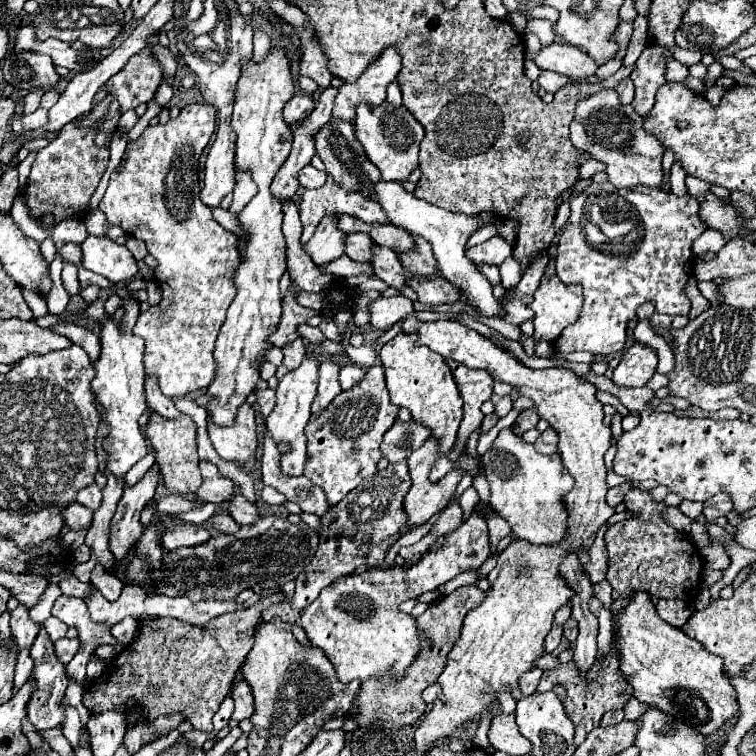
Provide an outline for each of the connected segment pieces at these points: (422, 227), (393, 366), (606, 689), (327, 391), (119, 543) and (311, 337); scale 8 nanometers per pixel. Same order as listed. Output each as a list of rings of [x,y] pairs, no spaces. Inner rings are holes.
[[[378,181],[372,187],[362,185],[358,189],[358,193],[364,195],[364,199],[378,201],[382,205],[382,209],[388,213],[388,217],[390,217],[390,221],[394,225],[398,225],[398,227],[402,227],[402,229],[406,229],[410,233],[422,235],[432,245],[432,251],[434,251],[434,257],[436,257],[436,263],[438,263],[438,271],[448,281],[454,281],[454,285],[458,285],[458,289],[464,291],[466,303],[470,303],[478,313],[486,315],[486,317],[496,317],[498,313],[502,313],[500,301],[492,295],[492,285],[488,283],[488,279],[482,273],[476,271],[474,263],[464,255],[466,241],[470,239],[470,235],[476,233],[480,227],[496,221],[496,217],[492,213],[480,213],[476,217],[476,215],[446,211],[442,207],[430,205],[424,199],[418,199],[414,193],[406,191],[402,183],[396,183],[396,181],[390,181],[390,183]]]
[[[404,333],[396,335],[392,341],[388,341],[382,347],[380,359],[382,359],[382,367],[386,371],[386,387],[390,391],[392,403],[398,407],[406,407],[412,415],[412,421],[428,427],[432,431],[430,439],[434,439],[438,443],[438,459],[432,465],[430,481],[438,483],[446,473],[450,473],[454,469],[460,469],[466,475],[476,477],[482,471],[482,463],[478,459],[468,457],[466,451],[460,455],[458,461],[448,459],[448,453],[454,449],[458,425],[462,419],[462,397],[454,385],[450,367],[444,363],[444,359],[426,347],[418,347],[416,337],[404,335]]]
[[[612,651],[602,663],[594,663],[590,673],[586,673],[586,677],[582,677],[582,673],[578,673],[578,669],[574,669],[574,663],[564,663],[564,665],[558,665],[558,667],[554,667],[550,671],[544,671],[542,677],[540,677],[540,683],[536,687],[536,693],[554,691],[556,685],[564,685],[566,687],[564,707],[566,707],[568,717],[576,725],[576,735],[574,735],[576,745],[580,745],[586,739],[586,735],[594,727],[600,725],[600,719],[602,719],[602,715],[606,711],[624,707],[626,701],[632,697],[630,685],[626,685],[626,681],[622,681],[618,677],[618,661],[614,661],[614,653]]]
[[[324,361],[320,365],[320,383],[318,383],[318,393],[314,397],[312,403],[312,413],[322,413],[322,409],[326,409],[326,405],[330,405],[330,401],[342,391],[340,389],[340,381],[338,381],[338,371],[340,371],[340,363],[336,361]]]
[[[154,465],[134,487],[126,487],[124,495],[118,503],[118,511],[110,525],[110,551],[114,557],[114,565],[120,565],[130,549],[142,535],[140,511],[154,497],[154,489],[158,483],[160,469]]]
[[[306,323],[300,324],[297,330],[302,338],[308,339],[313,344],[320,344],[325,337],[318,327],[311,327]]]

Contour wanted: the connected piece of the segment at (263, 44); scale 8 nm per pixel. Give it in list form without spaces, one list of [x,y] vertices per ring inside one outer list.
[[[256,30],[253,35],[253,55],[252,61],[260,63],[270,51],[270,38],[262,30]]]

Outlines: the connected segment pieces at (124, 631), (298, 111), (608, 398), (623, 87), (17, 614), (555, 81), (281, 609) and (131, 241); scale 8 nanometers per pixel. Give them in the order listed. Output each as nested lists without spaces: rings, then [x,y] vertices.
[[[126,617],[122,621],[115,624],[110,632],[112,636],[123,646],[132,643],[138,631],[137,621],[132,617]]]
[[[294,95],[286,105],[284,105],[284,121],[288,125],[296,125],[298,121],[304,121],[314,109],[314,101],[308,95]]]
[[[597,390],[596,398],[603,405],[610,404],[611,406],[613,406],[616,409],[616,411],[619,412],[623,417],[629,415],[630,413],[629,410],[619,401],[618,398],[608,393],[607,391]]]
[[[626,77],[624,81],[620,81],[618,87],[616,87],[616,91],[618,91],[622,103],[632,103],[632,99],[634,99],[634,85],[632,85],[630,77]]]
[[[18,605],[12,613],[10,613],[10,629],[12,629],[12,637],[18,649],[30,649],[30,645],[34,643],[34,637],[40,631],[40,625],[30,621],[28,617],[28,609],[24,605]]]
[[[542,71],[540,79],[538,79],[540,87],[546,89],[546,93],[552,93],[552,95],[554,95],[560,87],[564,87],[566,83],[572,83],[572,81],[576,81],[576,79],[568,79],[568,77],[556,75],[556,73],[552,73],[552,71]]]
[[[280,601],[280,603],[274,603],[274,605],[266,607],[260,617],[262,617],[262,621],[268,621],[268,619],[272,619],[272,617],[280,617],[284,623],[290,623],[290,625],[292,625],[292,621],[298,619],[298,613],[300,613],[300,611],[292,609],[288,601]]]
[[[132,236],[128,238],[125,246],[133,254],[137,261],[143,260],[148,253],[146,244]]]

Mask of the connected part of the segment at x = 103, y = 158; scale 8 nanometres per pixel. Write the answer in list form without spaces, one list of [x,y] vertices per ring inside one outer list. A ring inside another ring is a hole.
[[[70,123],[58,133],[54,141],[50,141],[48,147],[38,151],[28,185],[24,191],[20,191],[34,219],[52,213],[58,223],[70,217],[82,217],[82,213],[88,209],[88,201],[106,171],[110,155],[108,147],[96,147],[94,137],[96,135],[90,133],[90,129],[78,129],[78,125]]]

